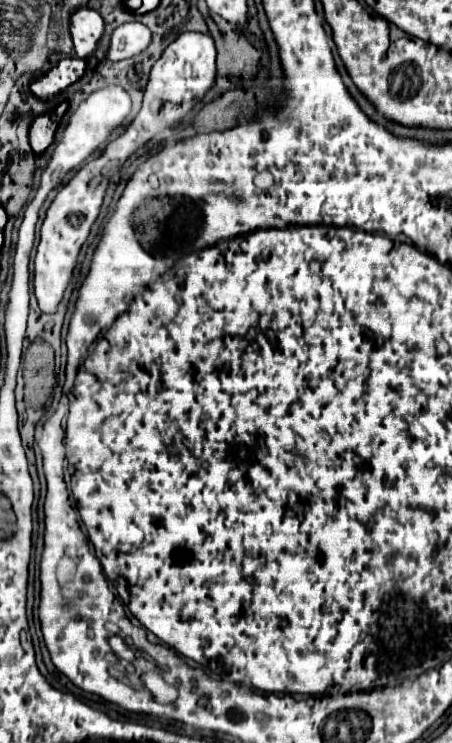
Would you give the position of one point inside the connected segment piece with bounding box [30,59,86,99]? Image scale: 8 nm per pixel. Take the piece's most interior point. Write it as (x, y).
(68, 71)

